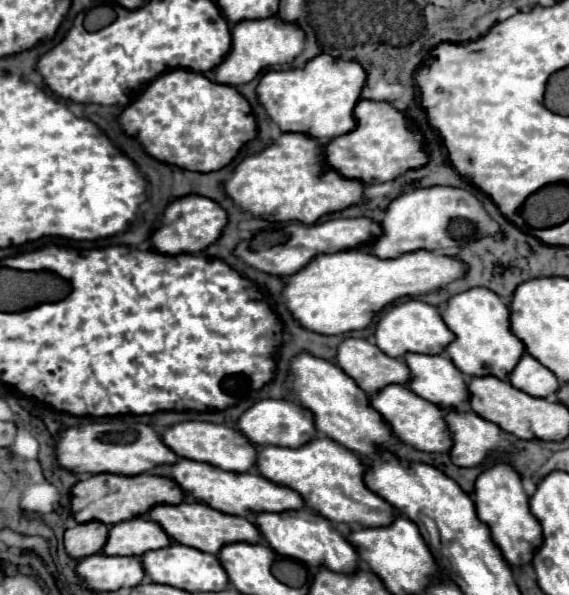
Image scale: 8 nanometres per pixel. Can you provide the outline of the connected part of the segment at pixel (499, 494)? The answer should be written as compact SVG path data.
M505 462L495 464L477 478L473 500L479 520L489 526L491 538L495 546L499 546L503 558L515 568L531 564L531 554L535 554L535 546L543 542L543 532L539 530L539 522L535 522L529 510L529 498L521 486L519 474Z

